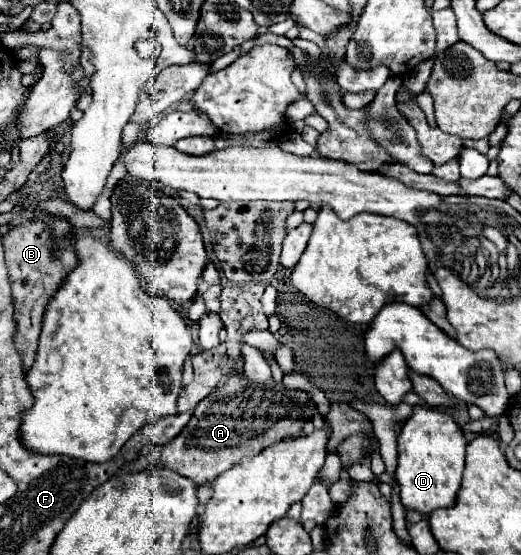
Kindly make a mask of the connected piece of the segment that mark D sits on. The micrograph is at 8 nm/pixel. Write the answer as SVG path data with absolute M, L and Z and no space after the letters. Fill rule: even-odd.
M414 407L398 439L396 481L400 485L402 505L410 511L418 511L422 517L428 517L434 509L454 505L464 471L466 445L466 437L446 411Z

